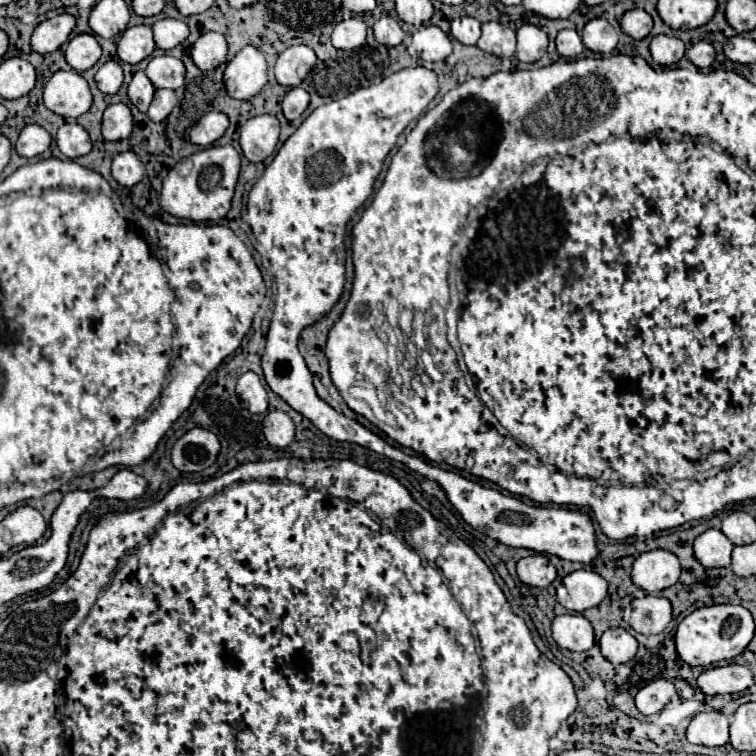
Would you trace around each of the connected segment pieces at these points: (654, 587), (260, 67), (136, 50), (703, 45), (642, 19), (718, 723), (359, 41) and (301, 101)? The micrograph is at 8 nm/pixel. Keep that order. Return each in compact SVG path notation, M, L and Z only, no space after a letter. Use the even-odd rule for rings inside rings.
M661 549L641 553L631 569L633 583L647 593L657 593L667 587L673 587L679 581L679 575L679 559L671 551Z
M247 45L243 47L225 69L225 89L233 99L251 99L267 83L267 61L263 53Z
M147 25L129 27L117 43L117 53L119 53L121 61L133 63L133 65L143 61L145 57L149 57L153 51L155 51L155 41L153 41L151 27L147 27Z
M699 41L687 51L687 59L699 69L709 69L711 63L715 61L715 49L707 41Z
M631 9L621 17L621 29L633 39L643 39L653 29L653 19L643 9Z
M719 711L697 713L687 727L687 741L705 747L729 743L729 721Z
M361 15L345 19L345 21L337 23L337 27L331 35L333 37L333 47L337 47L337 49L361 47L365 43L365 31L367 31L367 25L365 25Z
M291 89L285 99L283 99L283 113L289 121L295 121L301 117L301 113L307 109L309 105L309 93L305 89Z

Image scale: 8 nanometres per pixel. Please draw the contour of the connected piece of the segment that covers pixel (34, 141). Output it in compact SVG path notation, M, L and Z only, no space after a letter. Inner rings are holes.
M25 125L25 129L21 131L15 149L21 157L37 157L41 153L45 153L51 145L51 135L39 127L39 125Z

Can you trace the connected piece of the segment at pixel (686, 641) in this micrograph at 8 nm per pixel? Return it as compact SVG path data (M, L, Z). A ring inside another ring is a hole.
M711 605L687 615L675 631L675 646L678 657L691 667L709 667L721 661L737 657L753 639L755 623L751 613L741 605Z

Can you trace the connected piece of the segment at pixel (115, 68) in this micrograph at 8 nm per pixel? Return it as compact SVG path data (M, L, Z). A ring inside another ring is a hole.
M107 61L105 65L99 67L95 73L95 83L101 93L105 95L115 95L123 83L123 71L117 61Z

